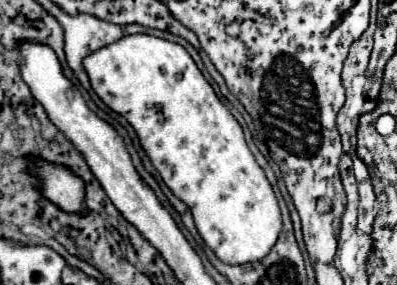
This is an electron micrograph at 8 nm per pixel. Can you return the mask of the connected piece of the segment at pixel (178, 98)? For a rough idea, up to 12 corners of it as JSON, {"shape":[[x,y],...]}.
{"shape":[[133,34],[85,60],[225,264],[281,212],[189,52]]}

